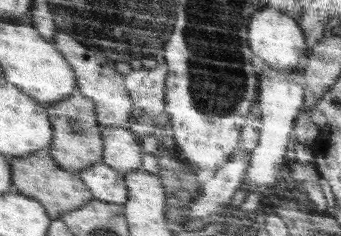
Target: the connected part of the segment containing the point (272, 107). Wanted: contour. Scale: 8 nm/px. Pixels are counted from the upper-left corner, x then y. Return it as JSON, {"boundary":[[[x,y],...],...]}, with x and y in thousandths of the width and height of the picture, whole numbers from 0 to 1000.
{"boundary":[[[874,288],[850,314],[839,305],[815,305],[815,297],[801,297],[801,305],[768,301],[768,322],[762,322],[762,415],[754,415],[757,432],[751,449],[762,458],[762,517],[768,525],[757,551],[757,619],[745,636],[733,640],[733,703],[721,720],[721,746],[710,763],[704,788],[716,788],[724,805],[724,822],[754,805],[757,814],[771,814],[777,826],[777,805],[783,809],[783,831],[806,818],[804,775],[815,767],[809,746],[815,746],[815,720],[821,720],[821,695],[827,686],[842,686],[833,678],[839,661],[839,627],[850,619],[850,585],[871,606],[871,581],[856,568],[856,542],[862,542],[862,500],[880,483],[886,441],[891,441],[891,381],[880,364],[874,322],[889,305],[889,288]]]}

